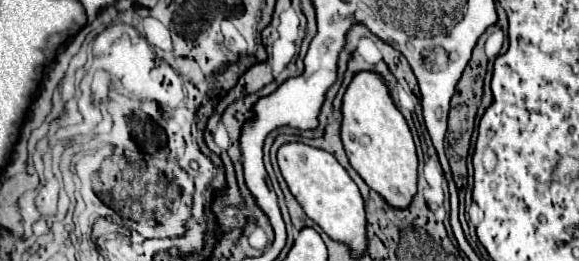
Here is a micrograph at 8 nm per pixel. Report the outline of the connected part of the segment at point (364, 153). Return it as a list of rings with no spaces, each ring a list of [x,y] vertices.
[[[360,72],[344,94],[342,114],[342,142],[352,168],[392,208],[408,208],[416,196],[418,158],[410,128],[394,106],[384,80],[378,74]]]

